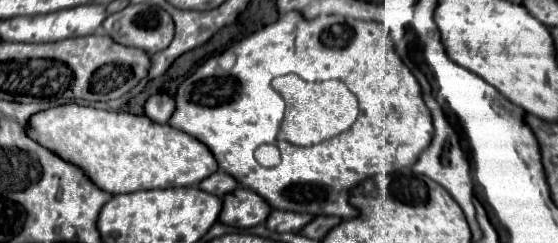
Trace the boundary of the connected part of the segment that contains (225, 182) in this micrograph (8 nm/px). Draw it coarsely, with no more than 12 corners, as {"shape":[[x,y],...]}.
{"shape":[[217,170],[199,188],[225,196],[237,188],[229,174]]}

